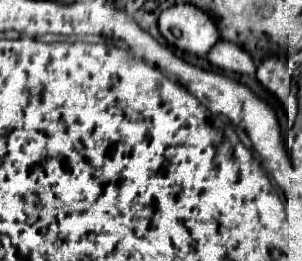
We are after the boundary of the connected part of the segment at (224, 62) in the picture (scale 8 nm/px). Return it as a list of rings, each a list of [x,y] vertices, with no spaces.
[[[220,39],[220,43],[216,43],[216,47],[212,47],[212,51],[208,53],[208,61],[224,71],[232,71],[232,73],[248,73],[254,75],[256,65],[250,57],[248,51],[244,51],[242,47]]]

